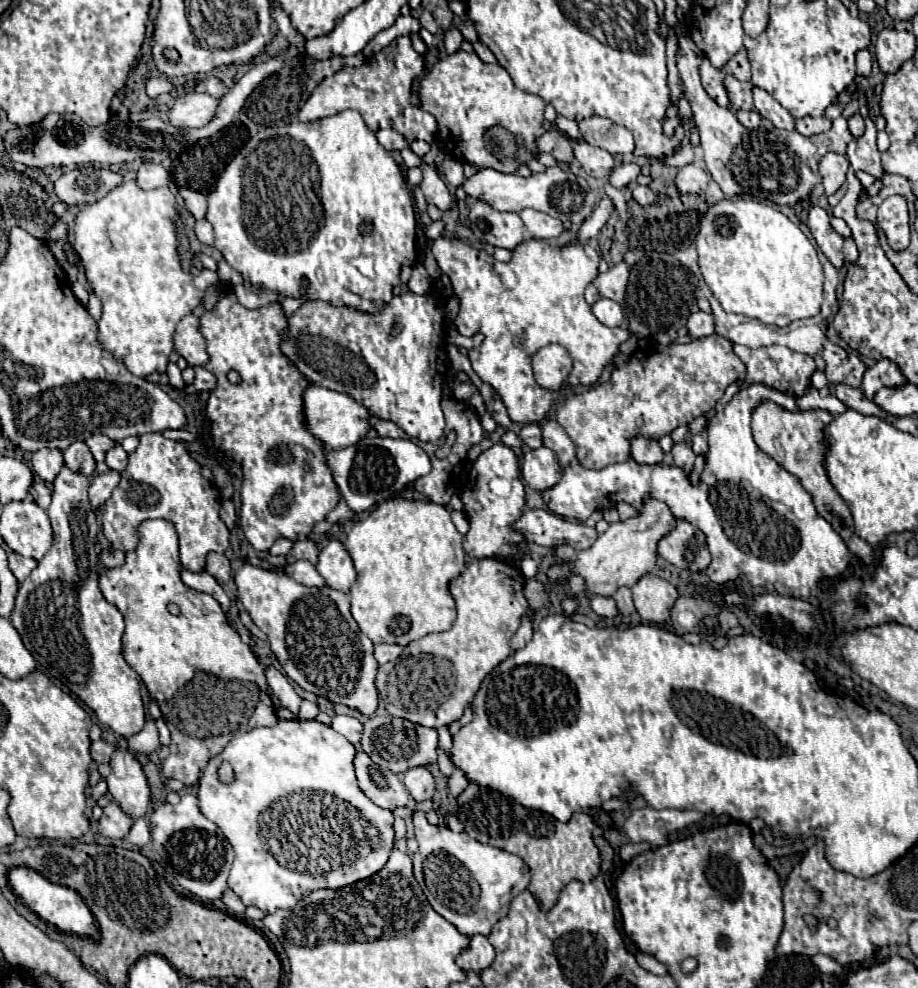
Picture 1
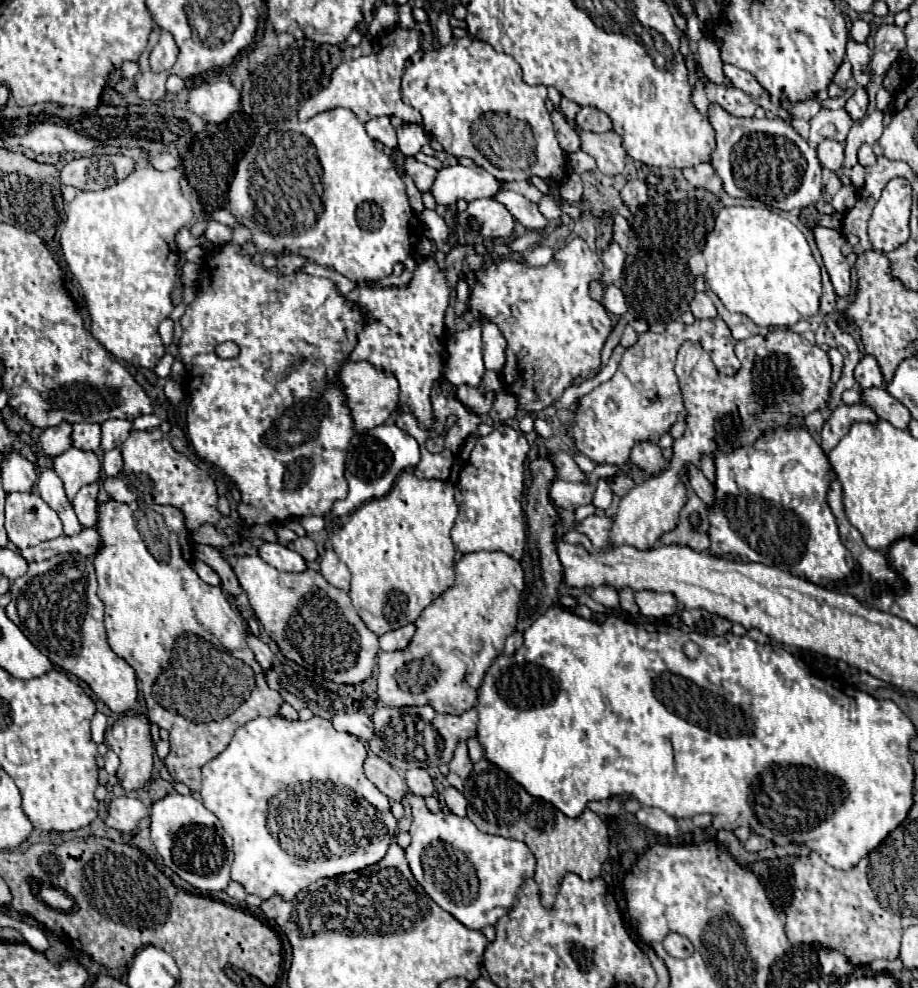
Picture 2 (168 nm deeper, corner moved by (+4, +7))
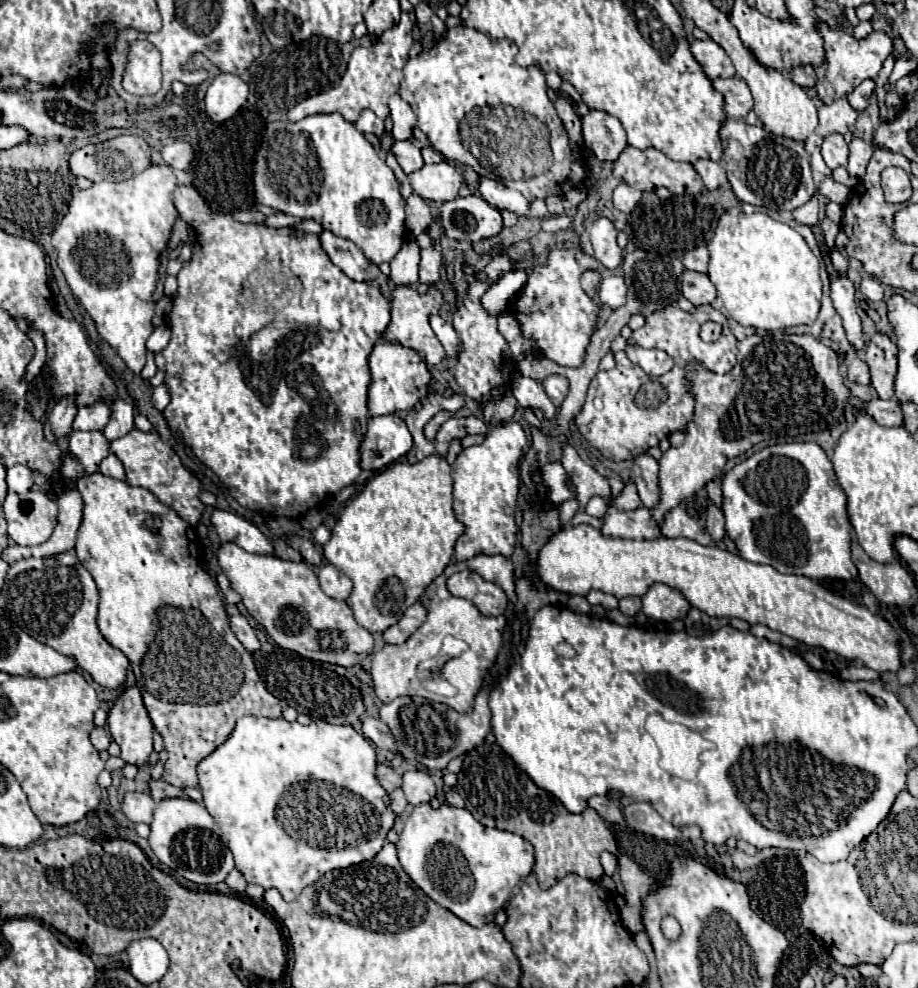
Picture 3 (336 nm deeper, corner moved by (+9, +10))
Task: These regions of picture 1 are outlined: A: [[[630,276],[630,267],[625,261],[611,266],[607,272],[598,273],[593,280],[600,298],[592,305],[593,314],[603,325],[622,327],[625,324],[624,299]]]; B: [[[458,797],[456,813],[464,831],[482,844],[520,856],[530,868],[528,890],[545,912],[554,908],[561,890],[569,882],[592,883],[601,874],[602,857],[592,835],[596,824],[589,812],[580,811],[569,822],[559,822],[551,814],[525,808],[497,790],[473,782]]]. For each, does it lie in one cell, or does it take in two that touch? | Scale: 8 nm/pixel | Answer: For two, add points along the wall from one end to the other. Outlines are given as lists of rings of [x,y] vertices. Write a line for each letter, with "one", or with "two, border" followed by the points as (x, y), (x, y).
A: two, border (600, 297), (614, 299), (622, 306)
B: one

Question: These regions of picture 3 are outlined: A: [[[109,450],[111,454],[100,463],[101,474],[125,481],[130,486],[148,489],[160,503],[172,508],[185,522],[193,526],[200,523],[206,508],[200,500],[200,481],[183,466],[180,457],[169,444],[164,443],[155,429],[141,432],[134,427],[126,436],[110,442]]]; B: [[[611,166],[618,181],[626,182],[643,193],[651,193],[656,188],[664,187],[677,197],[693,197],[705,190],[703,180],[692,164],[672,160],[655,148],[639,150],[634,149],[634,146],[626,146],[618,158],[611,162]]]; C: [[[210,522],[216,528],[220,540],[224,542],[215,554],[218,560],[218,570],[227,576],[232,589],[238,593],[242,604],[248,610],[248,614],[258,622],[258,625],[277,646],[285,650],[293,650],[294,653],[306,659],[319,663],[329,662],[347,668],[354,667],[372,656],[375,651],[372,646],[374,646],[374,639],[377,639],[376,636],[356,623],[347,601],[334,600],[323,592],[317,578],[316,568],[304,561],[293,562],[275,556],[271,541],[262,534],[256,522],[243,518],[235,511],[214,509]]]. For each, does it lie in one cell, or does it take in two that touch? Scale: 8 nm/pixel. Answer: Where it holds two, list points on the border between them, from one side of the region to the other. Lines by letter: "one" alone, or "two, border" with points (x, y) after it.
A: two, border (111, 453), (119, 459), (123, 466), (125, 480)
B: one
C: two, border (224, 543), (231, 541), (247, 551), (273, 555)

